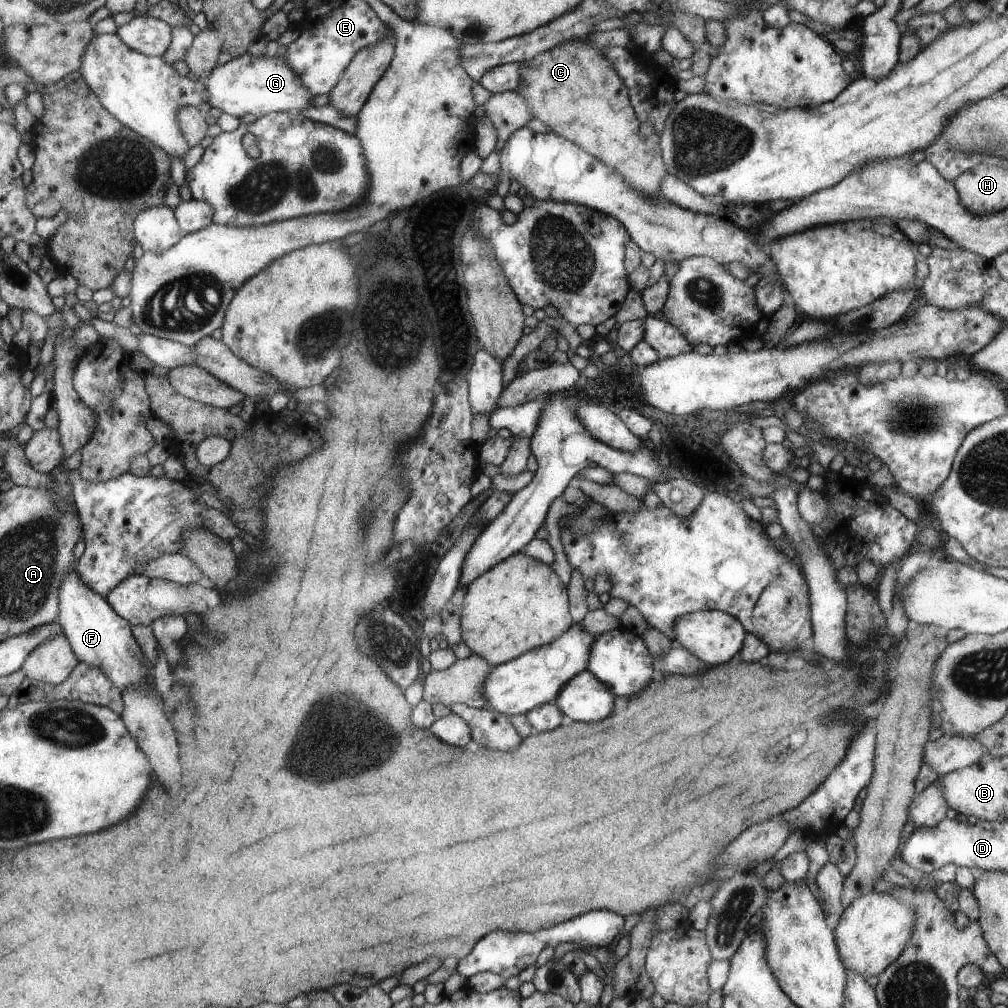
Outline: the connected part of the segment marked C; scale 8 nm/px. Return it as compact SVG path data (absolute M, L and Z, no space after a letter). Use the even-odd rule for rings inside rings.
M588 36L582 40L566 41L529 61L523 61L523 84L517 93L529 102L534 118L550 126L554 131L552 133L566 140L574 140L574 144L580 144L586 152L604 161L610 168L615 168L634 188L649 195L662 195L659 192L662 179L670 173L665 164L663 150L658 142L640 136L639 128L642 122L638 120L636 109L629 99L625 81L621 79L613 63L600 49L590 45L587 38Z

